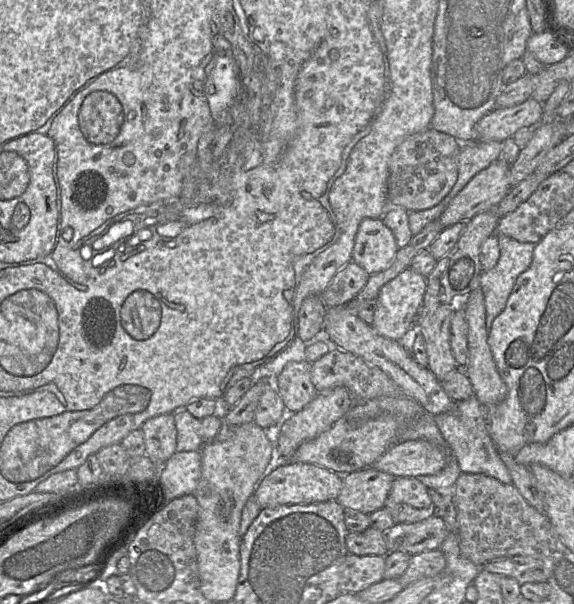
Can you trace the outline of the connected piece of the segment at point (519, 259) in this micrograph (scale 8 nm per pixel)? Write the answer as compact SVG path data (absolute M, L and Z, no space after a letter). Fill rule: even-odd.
M497 234L497 238L500 250L499 259L492 269L481 271L479 277L479 287L483 292L485 300L487 334L491 329L494 319L505 308L517 277L529 268L535 248L534 243L519 242L503 234Z

